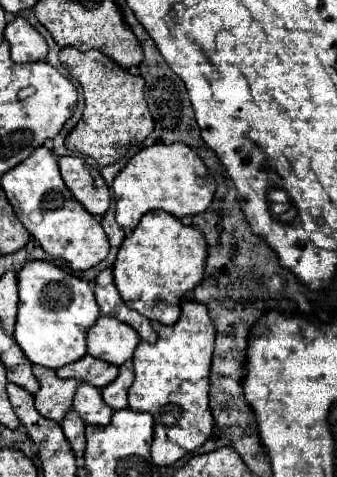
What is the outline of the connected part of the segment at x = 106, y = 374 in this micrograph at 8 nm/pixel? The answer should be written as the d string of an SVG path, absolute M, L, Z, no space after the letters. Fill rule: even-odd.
M86 354L76 364L66 364L64 368L58 368L56 374L60 378L74 378L78 382L88 382L96 388L104 388L118 376L118 366Z

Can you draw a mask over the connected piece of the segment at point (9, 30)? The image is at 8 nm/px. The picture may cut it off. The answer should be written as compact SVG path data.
M16 16L12 22L8 22L4 36L10 42L10 54L16 64L46 60L48 54L46 40L22 16Z

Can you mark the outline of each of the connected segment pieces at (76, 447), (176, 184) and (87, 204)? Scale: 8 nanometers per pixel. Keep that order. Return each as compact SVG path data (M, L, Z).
M70 408L60 426L64 428L64 434L68 436L68 442L72 444L72 450L74 450L76 458L82 458L84 448L86 448L86 438L84 438L86 424L84 424L84 420L78 416L78 412L74 408Z
M154 144L130 158L126 168L114 178L112 190L116 196L116 222L130 232L150 210L164 210L176 218L204 212L212 202L216 180L186 144Z
M64 156L58 160L62 170L62 180L72 196L92 214L102 218L110 206L110 190L94 168L90 168L84 158Z

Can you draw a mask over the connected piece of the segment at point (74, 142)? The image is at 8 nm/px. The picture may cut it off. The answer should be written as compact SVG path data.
M62 48L60 64L80 82L86 98L86 108L80 120L82 124L76 124L66 138L68 150L90 156L100 166L108 166L124 158L130 146L136 146L148 138L148 134L154 130L154 120L144 100L144 80L140 76L120 68L98 50L80 52L76 48Z

